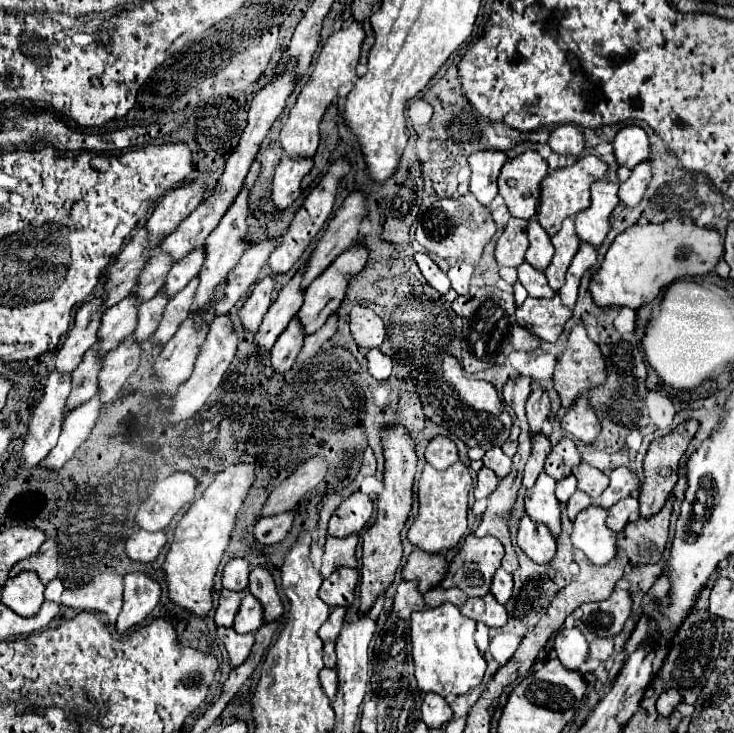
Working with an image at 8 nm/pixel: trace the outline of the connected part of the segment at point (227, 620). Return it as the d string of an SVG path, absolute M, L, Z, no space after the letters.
M245 588L245 592L229 592L229 590L221 590L221 598L219 598L219 606L215 612L215 624L217 626L231 626L237 614L237 608L241 604L241 600L249 594L249 588Z

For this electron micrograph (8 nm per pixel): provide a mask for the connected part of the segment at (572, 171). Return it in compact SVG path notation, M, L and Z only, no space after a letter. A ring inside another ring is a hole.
M585 156L579 158L573 166L565 166L559 170L551 170L547 178L541 182L541 204L537 210L537 222L545 228L549 236L555 236L561 230L561 224L569 216L577 216L577 212L583 212L589 208L589 196L591 186L597 180L603 180L609 172L609 166L603 160L597 160L597 156Z

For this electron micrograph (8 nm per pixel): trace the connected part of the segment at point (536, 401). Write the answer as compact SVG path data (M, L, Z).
M533 386L533 392L529 394L525 408L527 408L531 436L537 436L537 432L541 432L543 422L551 416L551 402L549 402L547 392L541 386Z

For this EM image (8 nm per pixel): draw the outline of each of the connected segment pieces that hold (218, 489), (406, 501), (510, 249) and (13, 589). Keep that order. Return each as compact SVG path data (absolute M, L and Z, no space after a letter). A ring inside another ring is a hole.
M239 462L227 466L223 472L217 474L213 484L205 490L205 494L191 504L191 508L175 528L173 544L163 562L169 598L175 604L195 612L197 616L205 616L211 610L213 578L221 564L223 552L229 546L237 512L243 506L245 498L249 496L253 482L255 482L255 464Z
M389 426L383 432L383 448L385 448L385 488L379 494L379 506L377 506L377 522L365 530L363 536L363 566L361 566L361 584L359 584L359 612L369 612L377 598L393 584L395 570L401 562L401 530L411 514L413 506L413 476L417 470L417 456L413 450L413 440L409 438L407 430L401 426Z
M509 218L495 248L495 258L499 266L519 268L525 262L525 248L529 246L529 238L525 236L525 224L529 222L519 218Z
M21 572L5 582L1 602L19 616L35 616L45 600L45 584L33 572Z

